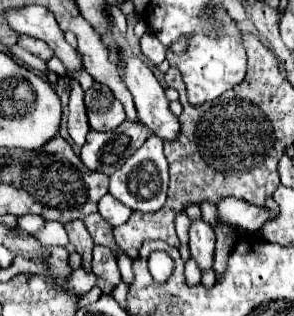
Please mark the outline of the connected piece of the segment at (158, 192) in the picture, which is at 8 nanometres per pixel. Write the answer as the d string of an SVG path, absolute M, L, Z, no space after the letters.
M149 136L145 144L111 176L109 192L131 210L157 212L163 208L167 198L167 184L169 184L167 170L169 168L167 168L167 158L163 154L163 142L155 136Z

